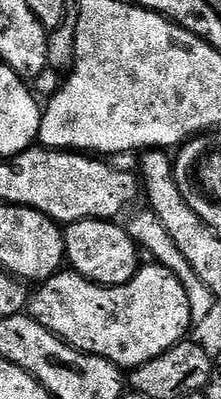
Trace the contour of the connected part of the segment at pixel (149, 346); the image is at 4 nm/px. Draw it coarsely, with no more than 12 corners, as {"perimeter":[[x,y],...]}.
{"perimeter":[[142,266],[100,287],[62,269],[27,311],[122,369],[193,327],[175,273]]}

